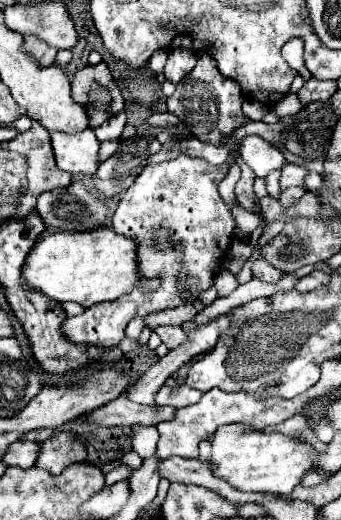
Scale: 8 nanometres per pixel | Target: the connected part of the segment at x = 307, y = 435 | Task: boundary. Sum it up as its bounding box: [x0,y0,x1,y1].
[267,414,323,450]

